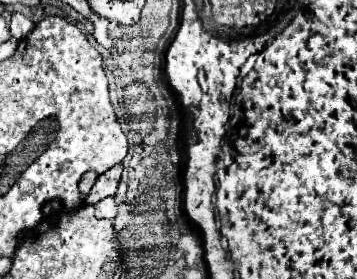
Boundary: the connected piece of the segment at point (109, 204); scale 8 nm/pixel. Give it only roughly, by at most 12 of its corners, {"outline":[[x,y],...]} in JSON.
{"outline":[[114,198],[94,204],[98,218],[114,218],[118,212]]}

